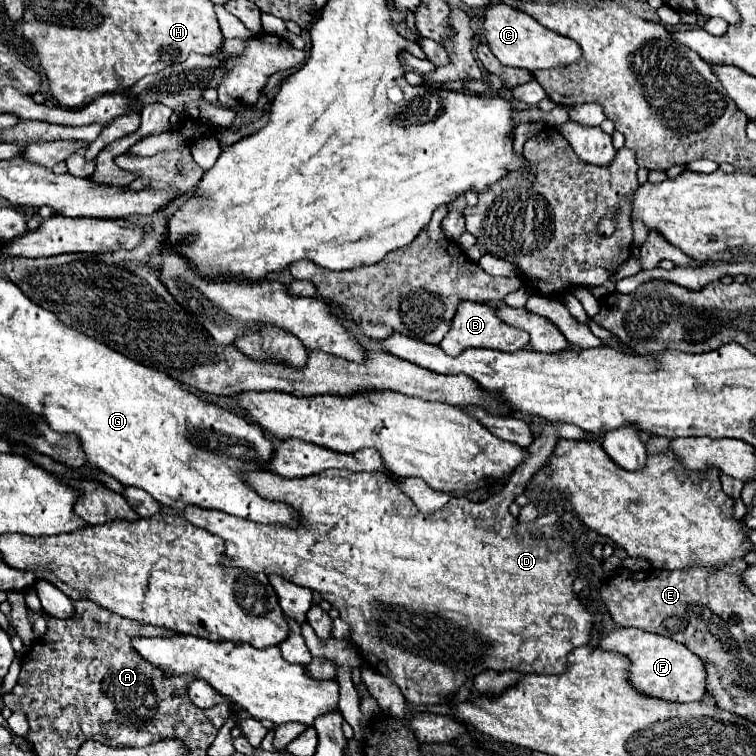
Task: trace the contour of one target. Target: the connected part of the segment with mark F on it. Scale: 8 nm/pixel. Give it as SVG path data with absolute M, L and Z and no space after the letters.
M622 627L622 629L608 633L600 641L600 647L606 651L622 653L632 661L630 681L642 693L648 693L648 695L660 697L660 699L668 699L668 701L680 701L680 703L702 701L702 697L706 695L704 661L698 655L694 655L692 651L688 651L682 643L676 643L662 635L646 633L640 629Z

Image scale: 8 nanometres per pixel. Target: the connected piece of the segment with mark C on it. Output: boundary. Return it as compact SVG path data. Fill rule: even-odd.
M492 3L484 9L484 39L490 51L506 67L520 67L534 71L534 69L552 69L558 65L570 65L580 59L580 47L572 39L540 25L526 13L520 13L504 3Z

